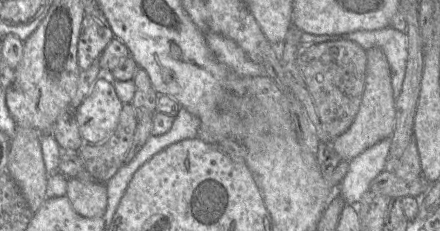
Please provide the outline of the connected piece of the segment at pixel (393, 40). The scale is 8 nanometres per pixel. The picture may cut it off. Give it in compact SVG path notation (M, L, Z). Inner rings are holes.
M391 25L377 30L358 30L336 40L349 40L368 51L373 47L383 50L391 71L391 85L395 98L400 94L406 73L408 42L406 32L399 31Z

